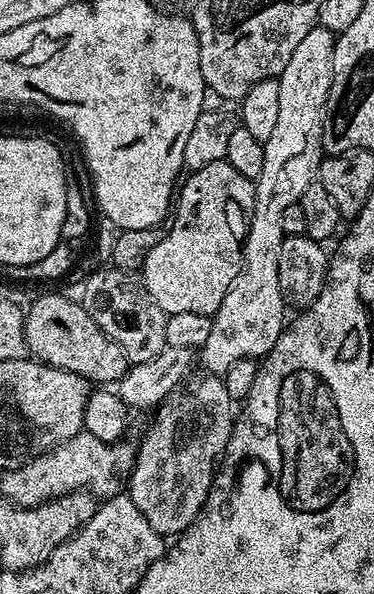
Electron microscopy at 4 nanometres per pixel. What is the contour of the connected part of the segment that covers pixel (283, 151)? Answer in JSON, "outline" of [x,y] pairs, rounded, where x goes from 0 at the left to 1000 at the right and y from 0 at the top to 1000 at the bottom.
{"outline":[[[840,44],[783,82],[783,96],[773,96],[773,109],[762,109],[757,121],[741,130],[751,172],[741,195],[741,212],[703,244],[709,278],[698,278],[698,291],[682,310],[682,345],[666,357],[660,399],[650,404],[650,449],[634,460],[623,480],[602,493],[591,513],[564,537],[559,567],[548,567],[543,582],[529,586],[527,604],[543,609],[543,625],[553,628],[594,628],[647,604],[690,606],[725,596],[730,581],[751,567],[762,549],[757,524],[762,512],[751,500],[751,480],[741,473],[741,433],[751,433],[751,412],[759,406],[751,386],[751,364],[773,345],[797,342],[799,333],[826,318],[826,311],[845,306],[853,276],[869,266],[864,251],[864,192],[874,182],[874,165],[885,148],[885,104],[896,81],[898,54],[858,44]]]}

